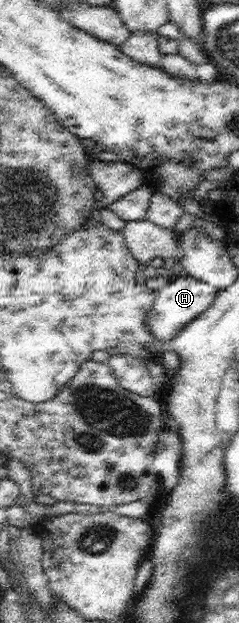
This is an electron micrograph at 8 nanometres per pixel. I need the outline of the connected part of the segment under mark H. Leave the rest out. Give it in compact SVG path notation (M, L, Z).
M185 275L179 278L174 277L160 291L158 302L155 303L155 311L150 315L151 332L155 332L157 340L163 340L171 345L189 324L198 319L199 315L203 315L203 311L211 310L211 307L214 307L217 297L219 297L219 289L213 287L211 283Z

